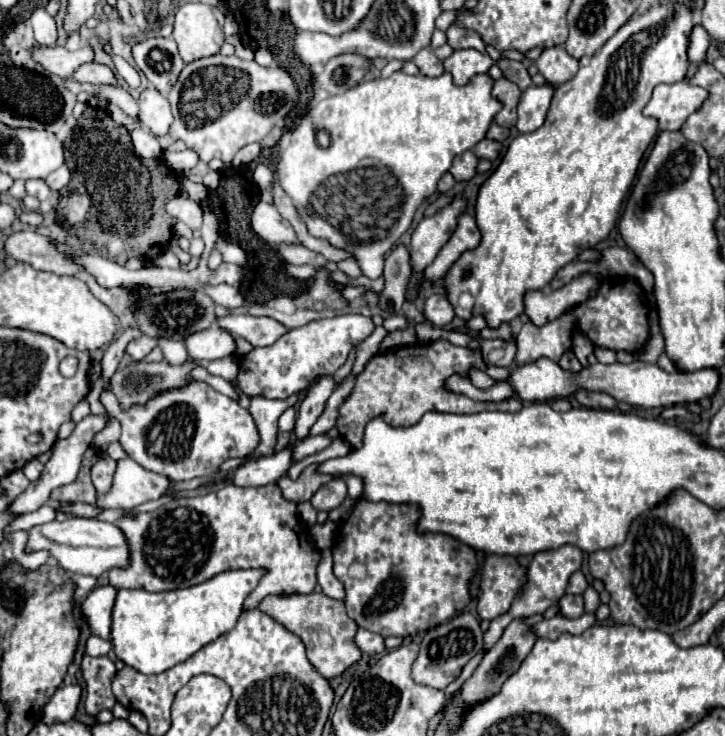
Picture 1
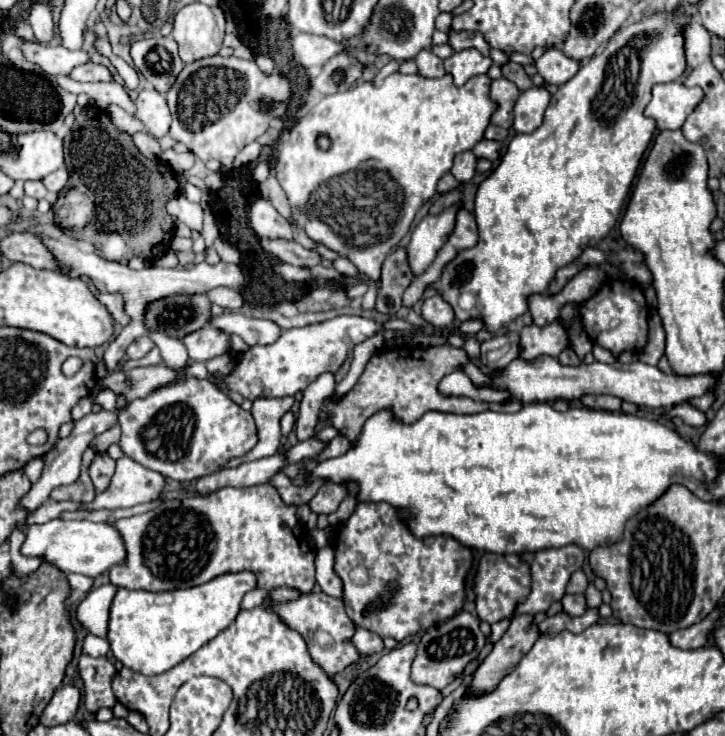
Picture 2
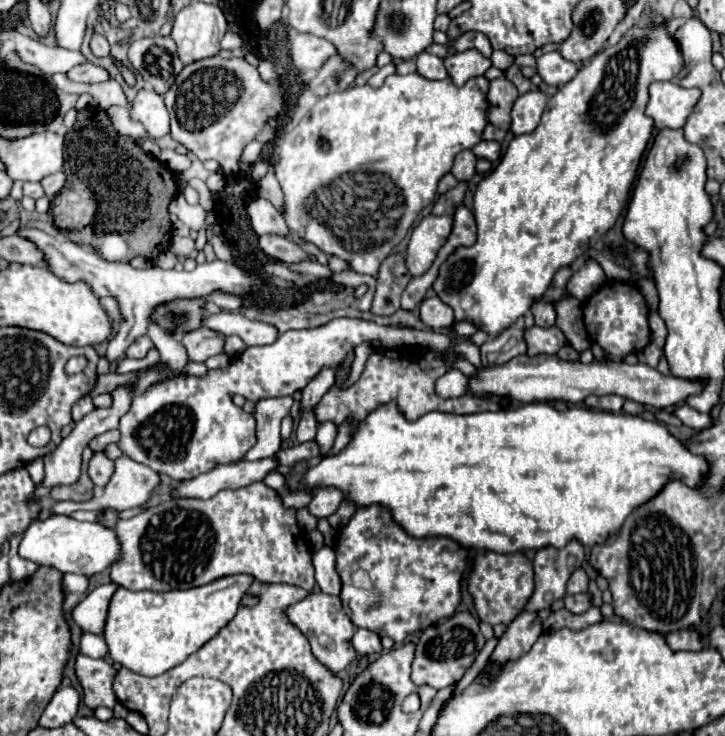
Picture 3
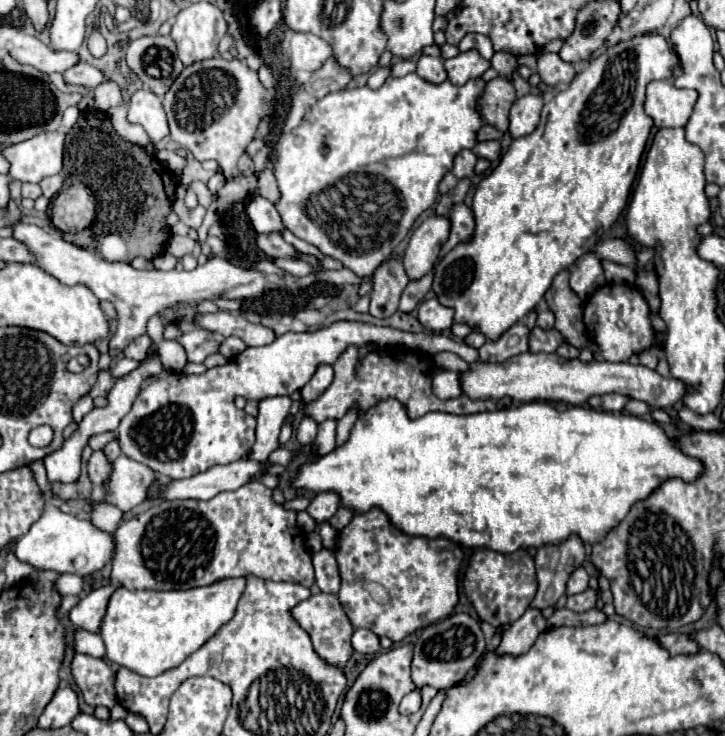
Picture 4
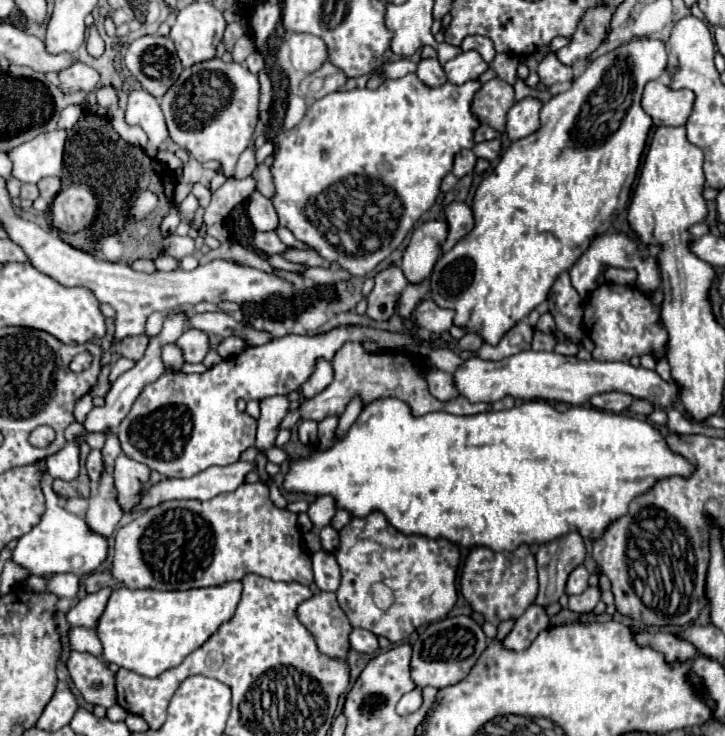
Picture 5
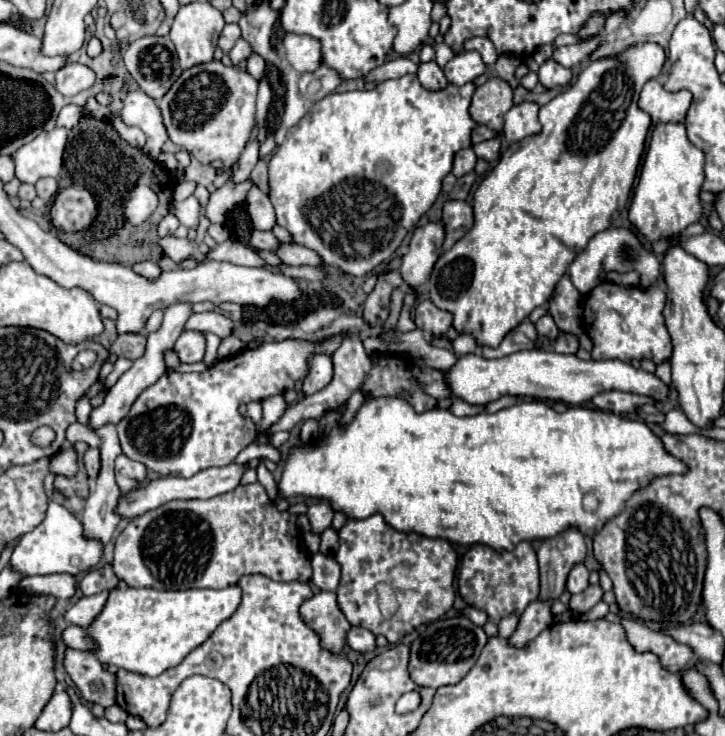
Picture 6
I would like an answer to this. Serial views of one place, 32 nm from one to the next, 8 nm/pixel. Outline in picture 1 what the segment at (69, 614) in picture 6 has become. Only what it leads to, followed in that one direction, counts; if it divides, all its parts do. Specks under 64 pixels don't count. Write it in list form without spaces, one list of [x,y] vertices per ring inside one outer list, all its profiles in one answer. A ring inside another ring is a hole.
[[[114,586],[94,588],[80,606],[82,620],[88,624],[92,634],[108,640],[108,628],[112,624],[112,600],[116,600]]]

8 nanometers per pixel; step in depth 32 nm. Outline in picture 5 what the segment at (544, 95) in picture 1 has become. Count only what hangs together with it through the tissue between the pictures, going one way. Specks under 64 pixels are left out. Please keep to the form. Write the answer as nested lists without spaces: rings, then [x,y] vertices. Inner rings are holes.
[[[524,98],[508,110],[506,134],[512,142],[526,138],[540,128],[540,120],[538,120],[540,108],[542,108],[542,104],[536,98]]]

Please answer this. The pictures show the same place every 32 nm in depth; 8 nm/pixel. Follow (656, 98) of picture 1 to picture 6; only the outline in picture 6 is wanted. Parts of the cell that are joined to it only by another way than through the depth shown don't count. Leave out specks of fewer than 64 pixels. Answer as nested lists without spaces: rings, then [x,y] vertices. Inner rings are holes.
[[[650,80],[644,84],[640,98],[638,98],[638,108],[650,114],[652,124],[660,122],[684,122],[688,104],[692,102],[690,92],[668,92],[658,80]]]

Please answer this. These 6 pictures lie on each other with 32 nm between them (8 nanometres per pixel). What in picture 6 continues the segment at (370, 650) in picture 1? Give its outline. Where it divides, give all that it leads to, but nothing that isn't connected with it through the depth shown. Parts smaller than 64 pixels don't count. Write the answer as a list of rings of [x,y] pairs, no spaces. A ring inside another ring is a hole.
[[[350,628],[346,634],[346,644],[356,650],[356,652],[372,652],[376,648],[374,634],[368,632],[366,628]]]

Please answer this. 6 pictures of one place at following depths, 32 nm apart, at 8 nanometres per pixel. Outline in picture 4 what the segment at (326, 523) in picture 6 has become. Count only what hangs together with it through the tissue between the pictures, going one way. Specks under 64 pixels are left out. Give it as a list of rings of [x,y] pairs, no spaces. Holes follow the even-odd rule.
[[[322,492],[322,494],[316,494],[316,498],[310,502],[306,512],[320,526],[320,524],[328,522],[336,514],[336,510],[338,510],[338,496],[332,492]]]

